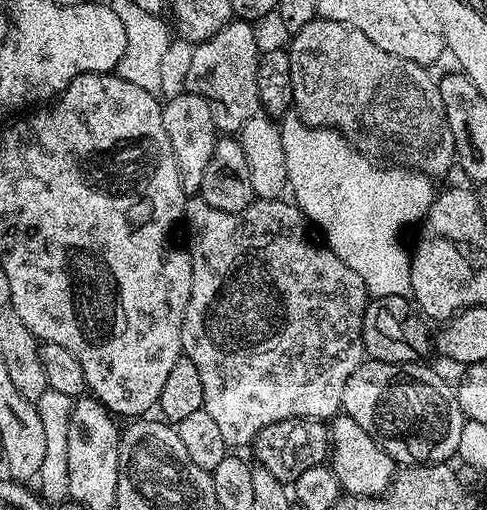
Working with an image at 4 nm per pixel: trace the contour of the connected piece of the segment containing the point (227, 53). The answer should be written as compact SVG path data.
M232 19L213 38L194 45L187 64L186 91L211 101L215 127L223 134L238 134L249 118L260 115L257 94L257 66L261 55L259 40L250 23Z

